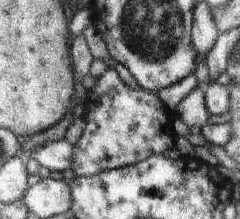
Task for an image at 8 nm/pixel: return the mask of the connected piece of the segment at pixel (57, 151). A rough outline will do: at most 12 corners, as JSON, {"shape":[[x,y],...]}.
{"shape":[[64,140],[36,146],[31,161],[54,171],[70,167],[74,145]]}

